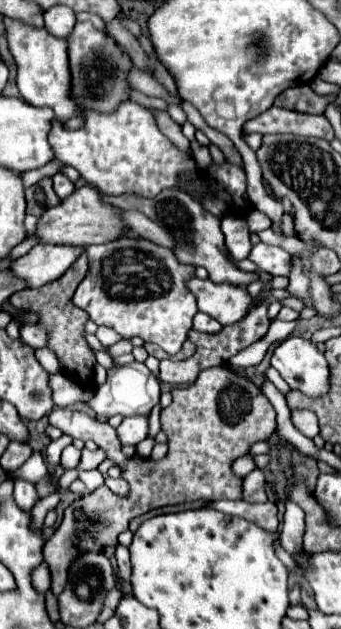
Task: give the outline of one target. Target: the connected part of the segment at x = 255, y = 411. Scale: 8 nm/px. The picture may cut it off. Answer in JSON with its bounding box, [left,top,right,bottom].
[43,367,275,595]

